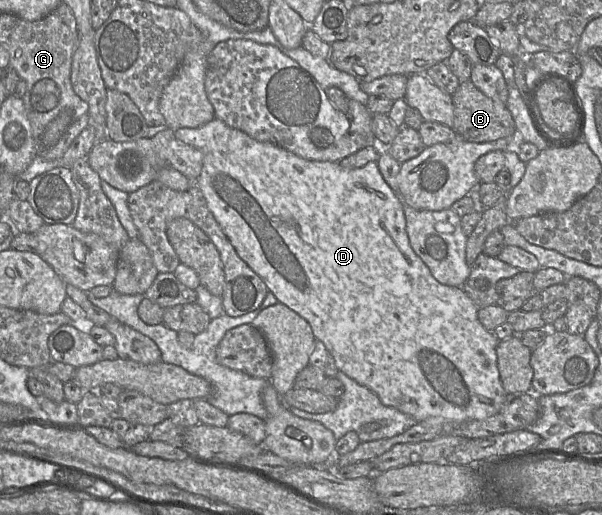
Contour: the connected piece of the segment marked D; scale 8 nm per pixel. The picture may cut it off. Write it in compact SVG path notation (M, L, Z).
M218 118L198 128L179 128L174 133L177 139L203 153L201 173L197 180L190 180L178 170L164 167L156 180L176 191L186 191L196 183L216 221L240 258L260 276L279 302L287 305L310 324L315 338L324 343L339 371L372 390L383 405L412 416L416 422L430 417L442 417L454 422L484 420L501 410L507 394L502 387L497 365L496 348L500 340L479 322L477 315L479 308L464 290L461 287L439 283L413 251L406 231L403 205L383 178L377 162L371 161L363 167L348 169L342 167L339 162L307 160L270 142L255 140Z

